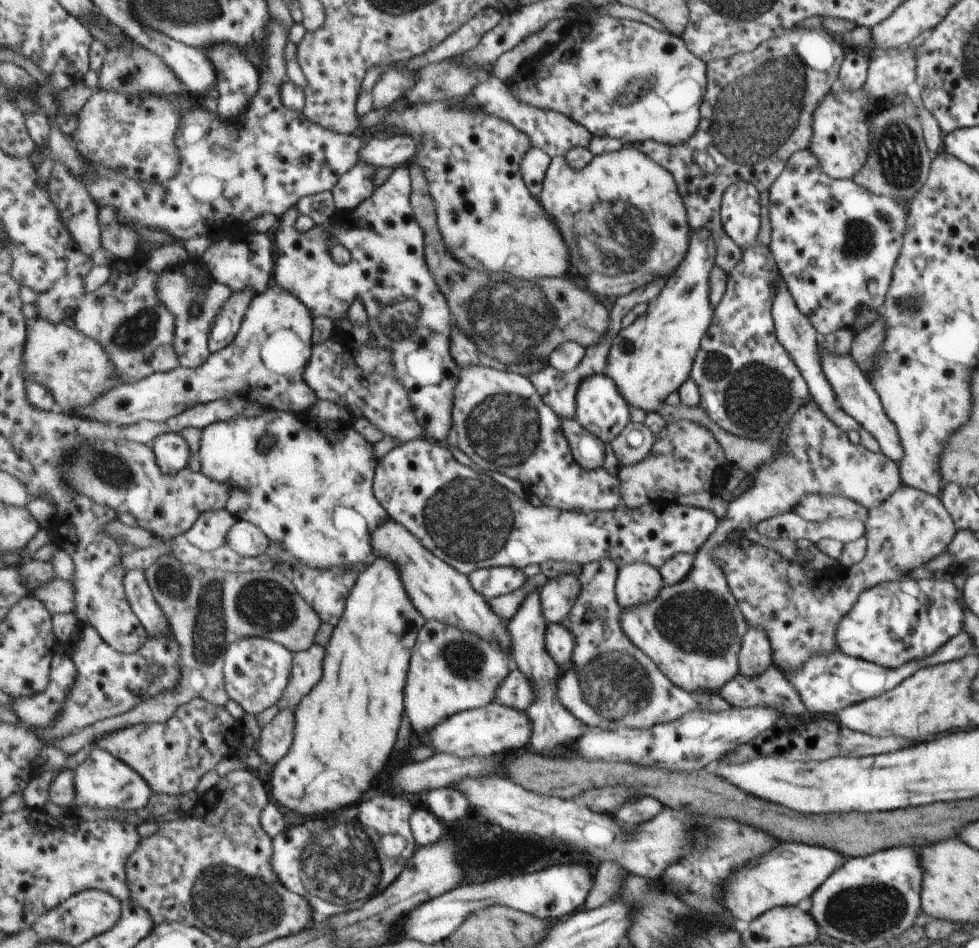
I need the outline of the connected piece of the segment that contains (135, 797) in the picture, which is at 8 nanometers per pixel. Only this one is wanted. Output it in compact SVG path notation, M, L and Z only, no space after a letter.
M98 746L91 748L89 756L83 764L73 767L76 772L76 804L72 805L72 810L83 805L91 805L108 809L117 807L127 810L145 811L145 806L151 800L151 794L155 792L150 784L126 762L118 759L117 756L109 751L103 750Z

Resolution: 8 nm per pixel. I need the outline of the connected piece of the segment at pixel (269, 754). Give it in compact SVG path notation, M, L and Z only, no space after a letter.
M295 709L281 710L271 722L261 728L257 753L264 762L275 766L289 754L295 733Z

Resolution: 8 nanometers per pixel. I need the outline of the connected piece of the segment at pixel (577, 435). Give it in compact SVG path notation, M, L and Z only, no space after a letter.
M575 419L563 420L562 426L568 438L575 460L588 471L602 466L605 454L605 443L597 435L583 428Z

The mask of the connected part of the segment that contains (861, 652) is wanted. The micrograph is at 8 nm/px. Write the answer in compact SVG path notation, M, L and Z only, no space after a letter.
M950 576L918 579L899 577L859 593L851 610L836 627L837 651L886 669L935 654L963 630L962 593Z

